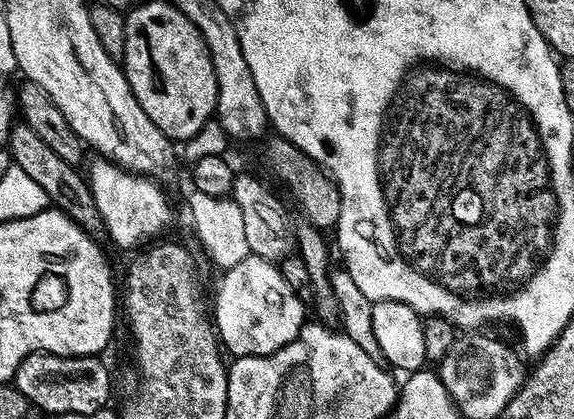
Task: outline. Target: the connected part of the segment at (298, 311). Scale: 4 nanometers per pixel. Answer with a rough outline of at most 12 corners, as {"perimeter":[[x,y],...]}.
{"perimeter":[[277,263],[225,269],[212,323],[231,357],[298,337],[302,296]]}

